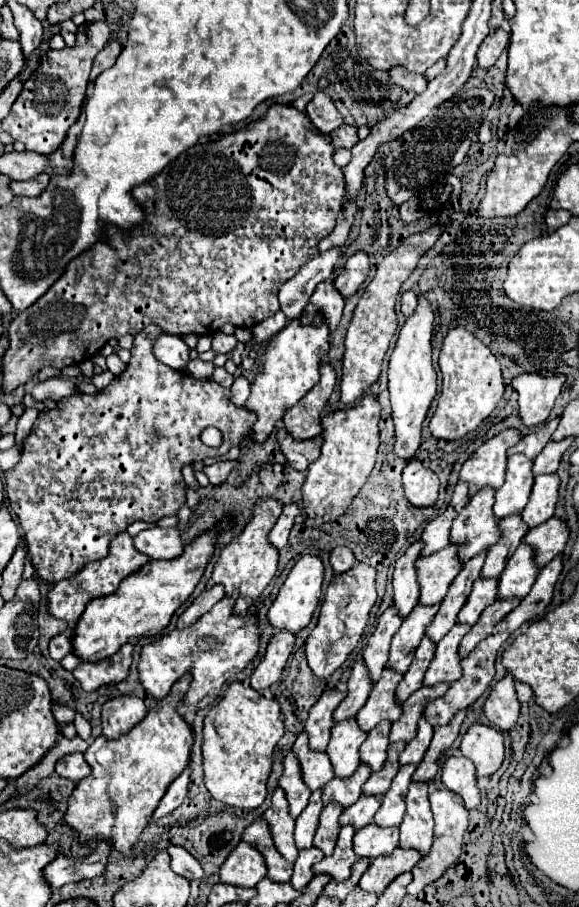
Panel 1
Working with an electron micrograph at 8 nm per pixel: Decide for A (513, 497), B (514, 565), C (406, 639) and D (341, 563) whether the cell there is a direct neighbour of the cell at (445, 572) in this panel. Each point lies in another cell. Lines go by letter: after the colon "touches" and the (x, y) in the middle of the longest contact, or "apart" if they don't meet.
A: apart
B: apart
C: touches (428, 604)
D: apart

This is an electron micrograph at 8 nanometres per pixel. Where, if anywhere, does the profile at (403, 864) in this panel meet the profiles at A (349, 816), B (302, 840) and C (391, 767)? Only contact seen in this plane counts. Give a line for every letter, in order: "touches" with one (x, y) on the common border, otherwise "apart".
A: apart
B: apart
C: apart

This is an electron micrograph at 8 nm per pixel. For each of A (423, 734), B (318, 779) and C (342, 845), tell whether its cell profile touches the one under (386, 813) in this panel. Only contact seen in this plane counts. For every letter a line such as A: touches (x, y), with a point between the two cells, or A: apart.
A: touches (409, 763)
B: apart
C: apart

